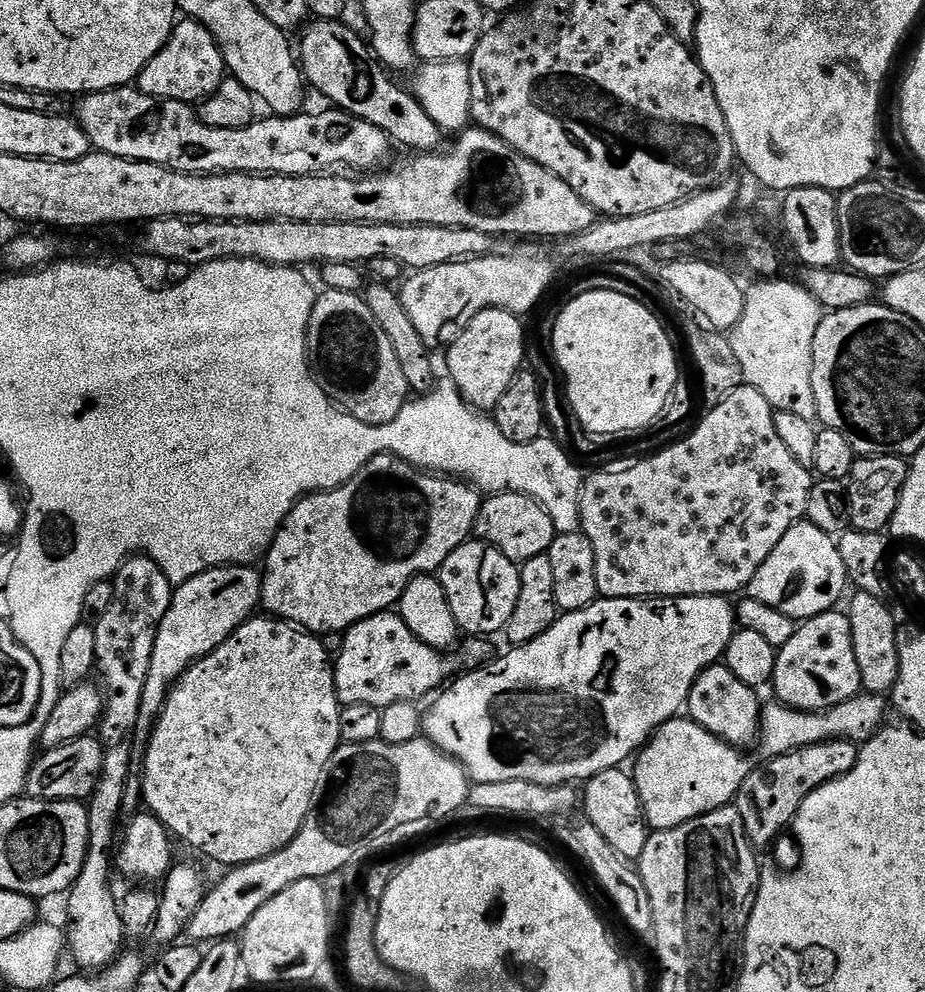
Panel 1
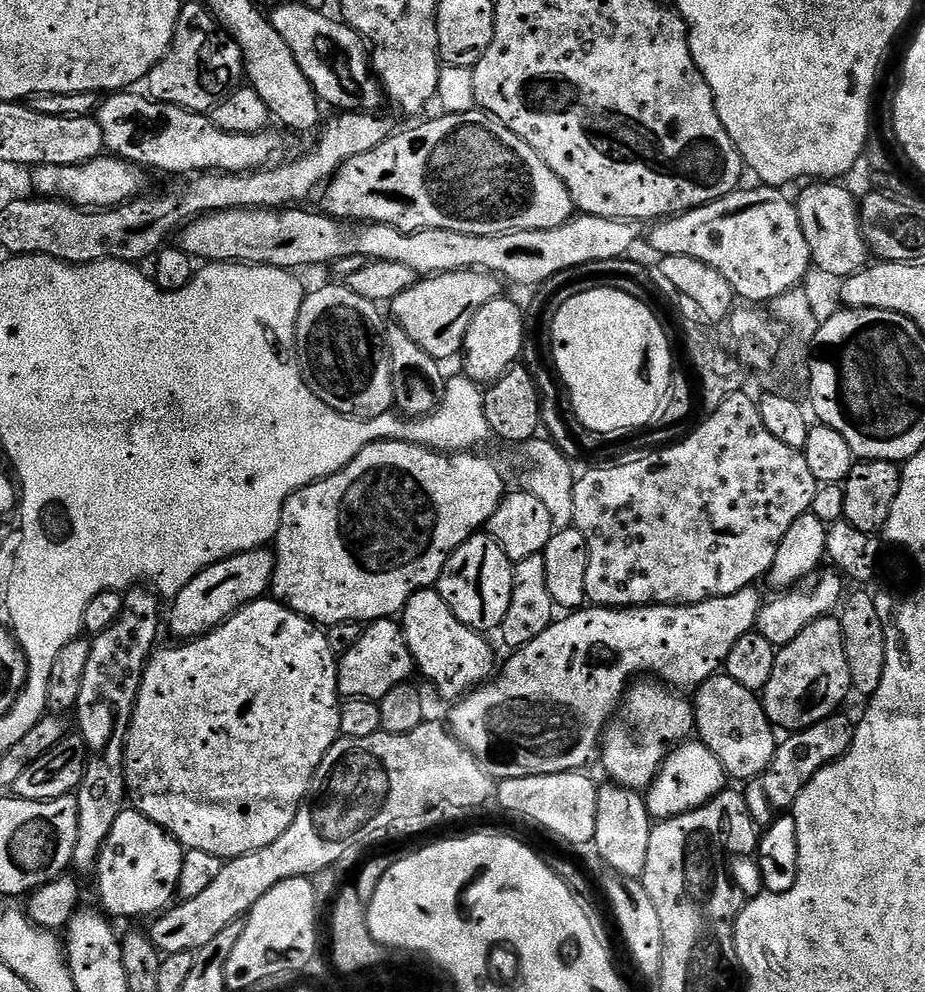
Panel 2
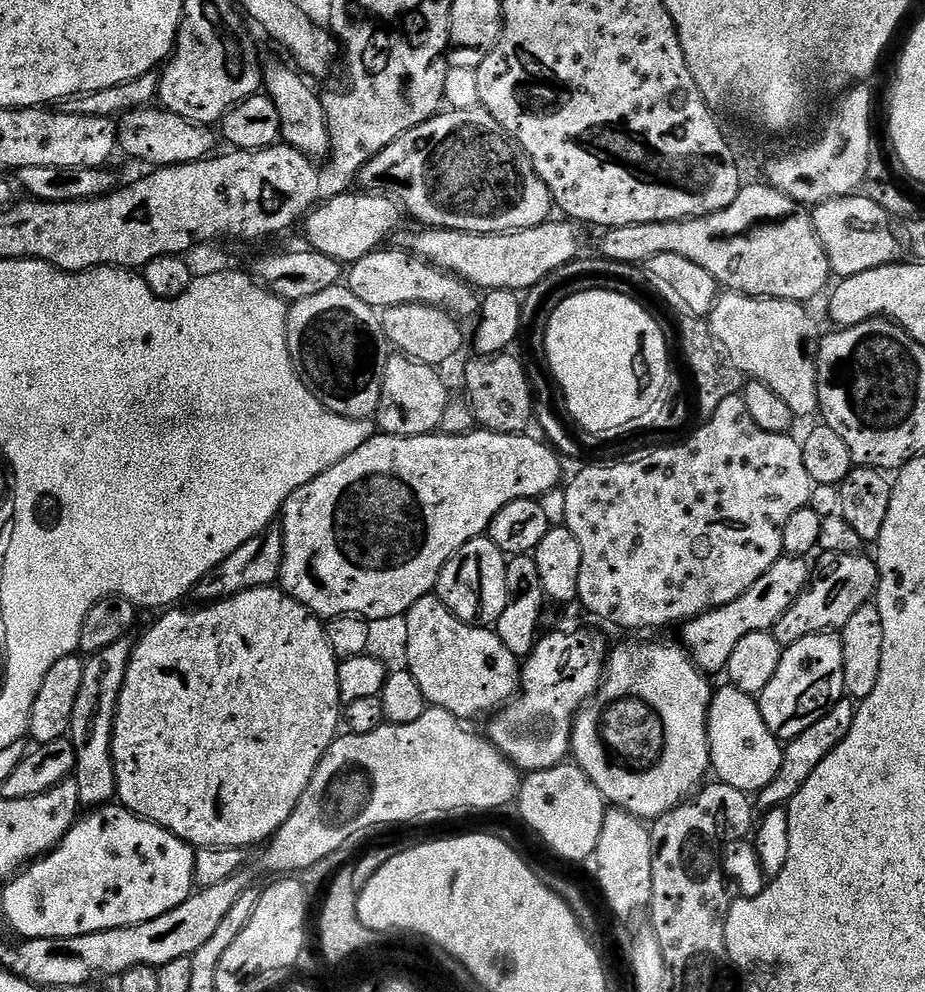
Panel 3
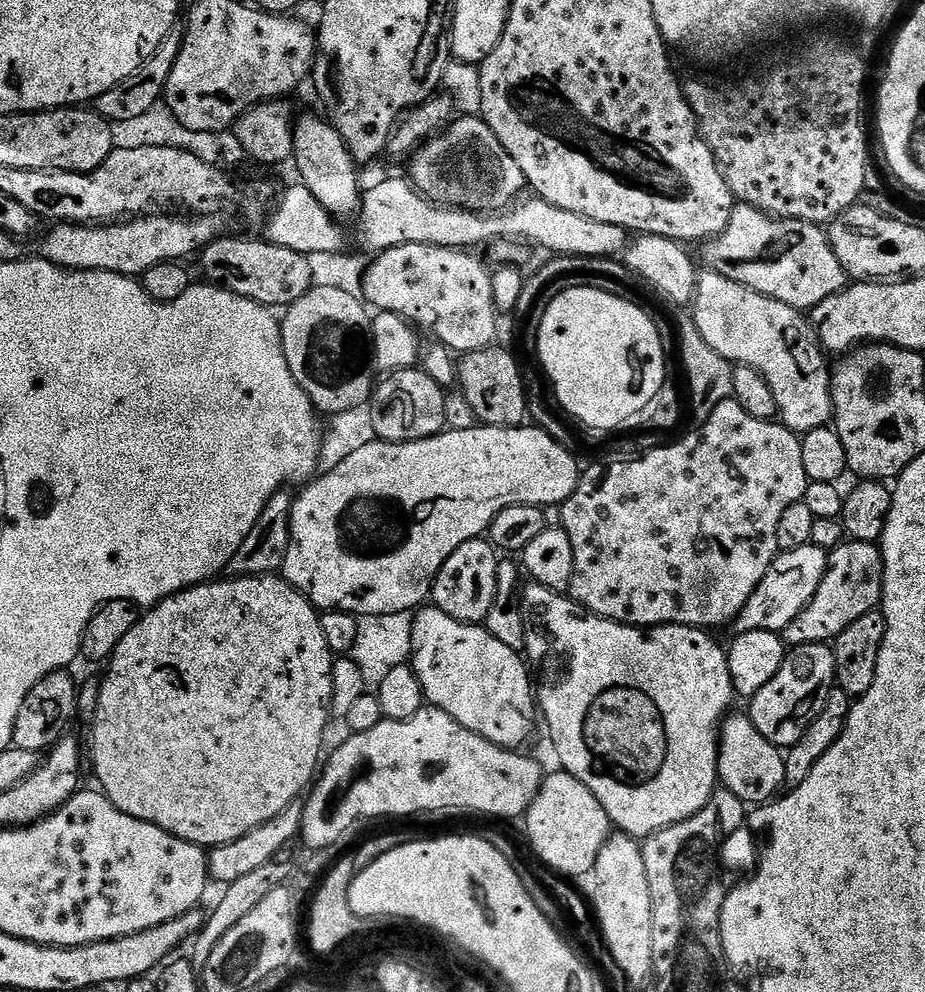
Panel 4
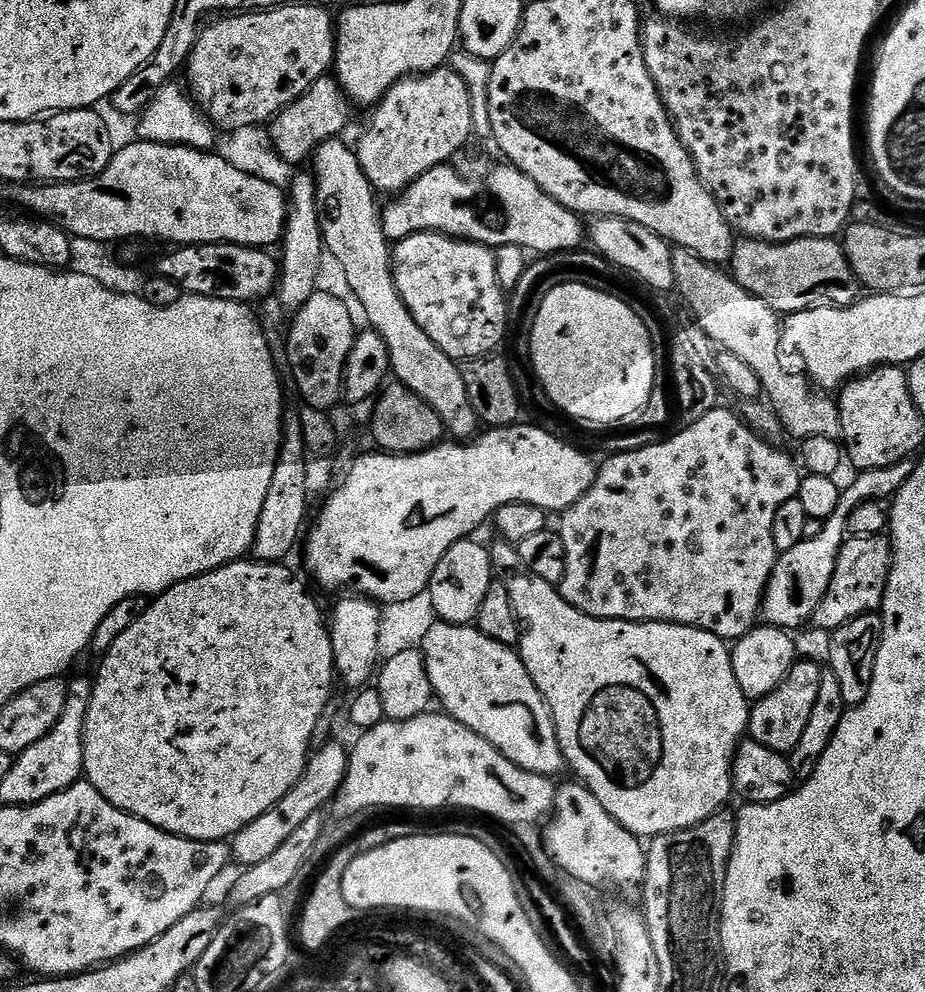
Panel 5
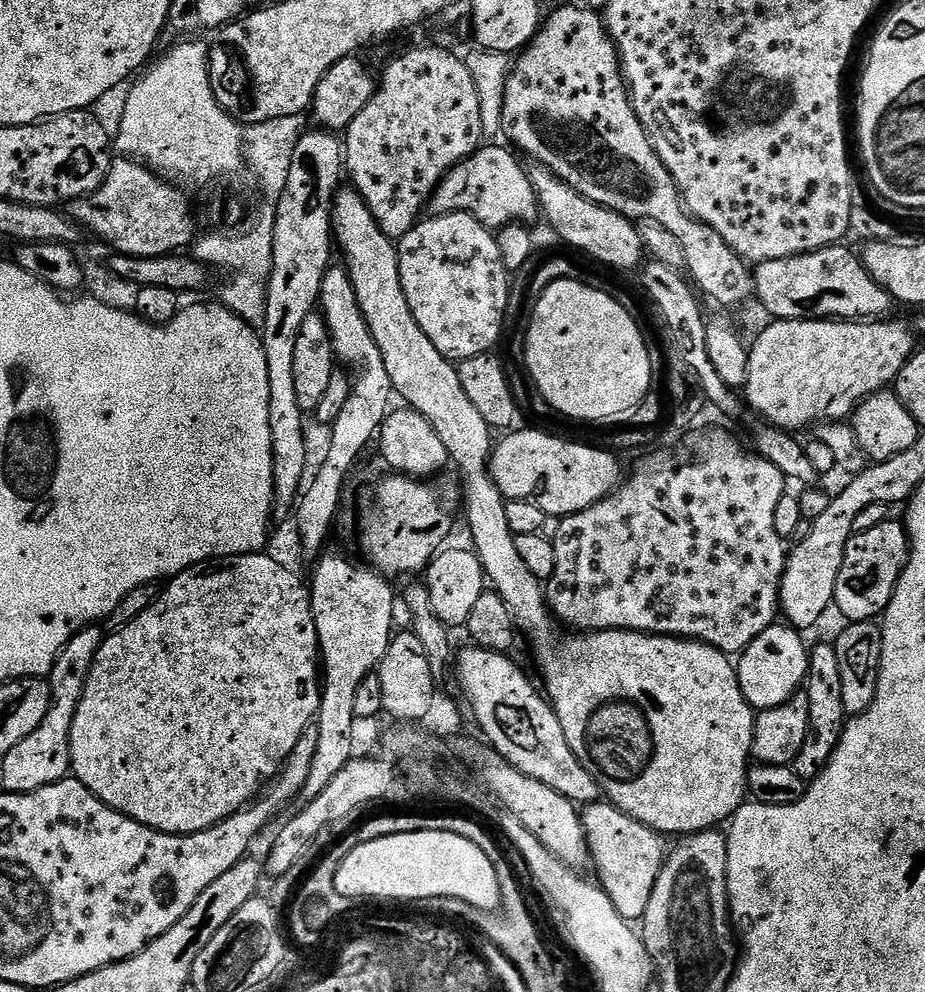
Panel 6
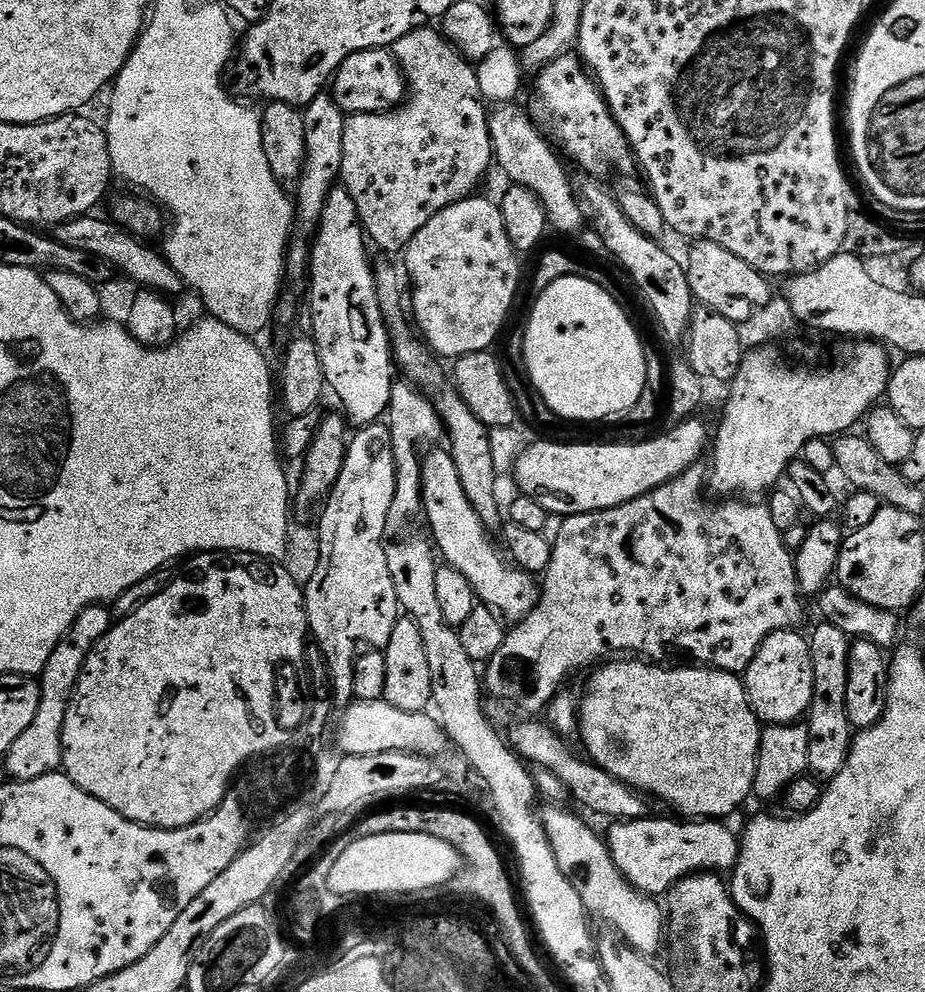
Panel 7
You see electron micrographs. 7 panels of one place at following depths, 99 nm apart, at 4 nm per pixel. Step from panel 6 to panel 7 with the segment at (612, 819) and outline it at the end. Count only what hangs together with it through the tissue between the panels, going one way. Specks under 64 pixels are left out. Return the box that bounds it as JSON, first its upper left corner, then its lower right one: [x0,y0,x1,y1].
[606,818,740,898]

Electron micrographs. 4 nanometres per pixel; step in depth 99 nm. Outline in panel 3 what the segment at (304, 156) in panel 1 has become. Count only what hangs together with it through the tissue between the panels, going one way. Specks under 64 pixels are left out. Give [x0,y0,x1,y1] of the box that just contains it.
[118,106,218,166]

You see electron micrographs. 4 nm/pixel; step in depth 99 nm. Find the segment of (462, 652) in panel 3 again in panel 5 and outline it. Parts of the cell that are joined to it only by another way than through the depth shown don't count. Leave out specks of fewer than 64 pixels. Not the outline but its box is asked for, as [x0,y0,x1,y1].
[422,622,566,778]

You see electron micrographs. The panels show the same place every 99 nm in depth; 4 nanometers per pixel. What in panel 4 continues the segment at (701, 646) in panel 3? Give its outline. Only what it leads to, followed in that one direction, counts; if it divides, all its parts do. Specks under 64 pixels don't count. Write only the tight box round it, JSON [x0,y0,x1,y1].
[735,543,828,634]

